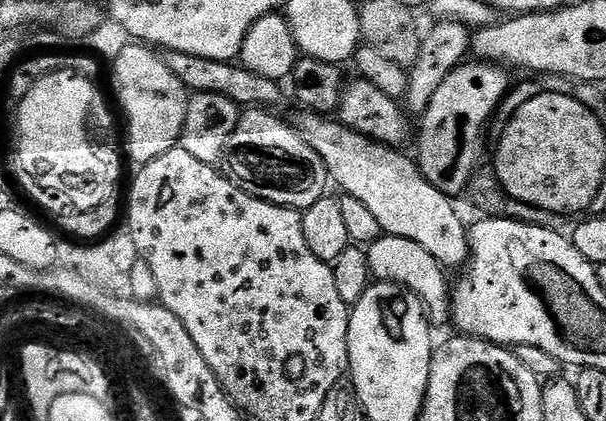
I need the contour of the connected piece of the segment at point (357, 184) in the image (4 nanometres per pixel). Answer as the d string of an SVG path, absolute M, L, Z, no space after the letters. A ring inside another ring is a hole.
M301 111L295 128L310 147L319 151L319 159L327 163L332 184L338 185L344 196L359 199L375 214L382 234L403 239L415 239L423 251L431 251L439 264L453 271L469 259L469 229L457 214L454 198L439 191L417 166L412 156L404 157L400 148L381 145L369 137L348 129L340 120L312 111Z

